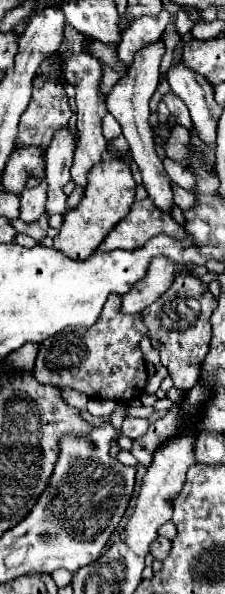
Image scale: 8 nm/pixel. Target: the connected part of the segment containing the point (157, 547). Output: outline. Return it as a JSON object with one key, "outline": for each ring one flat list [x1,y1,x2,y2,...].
{"outline":[[157,536,157,538,155,538,155,542,151,544,149,552,151,552,151,556,153,556,153,558,157,558,157,560,165,560,165,556,169,554,169,548,171,548,171,542,169,542,167,538]]}

